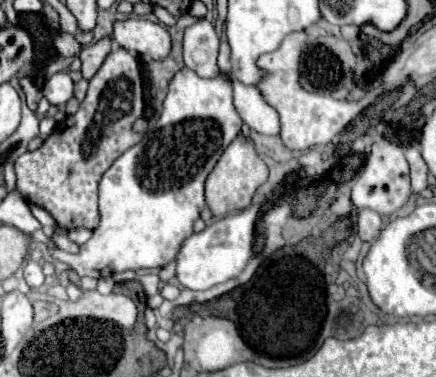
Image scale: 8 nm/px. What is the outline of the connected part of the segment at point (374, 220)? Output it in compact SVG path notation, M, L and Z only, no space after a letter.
M360 211L358 213L358 235L362 241L374 241L382 229L382 217L376 211Z

